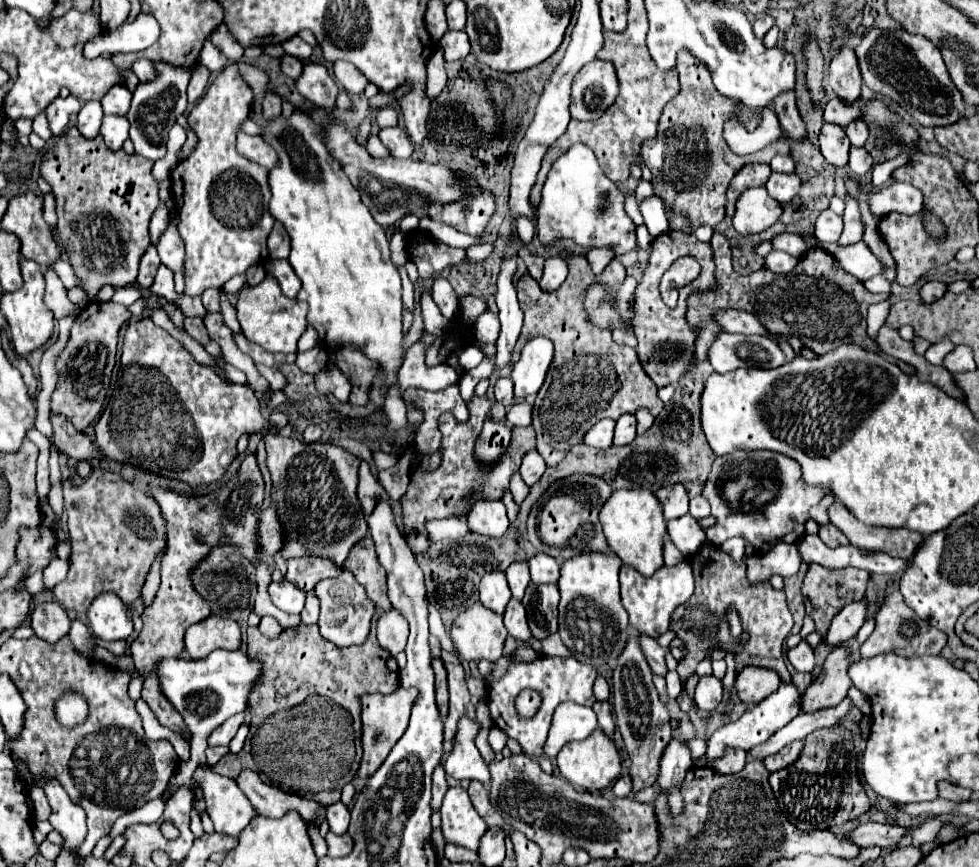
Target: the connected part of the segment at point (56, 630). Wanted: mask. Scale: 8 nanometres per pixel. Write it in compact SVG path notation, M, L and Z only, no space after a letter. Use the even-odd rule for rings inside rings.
M45 602L35 606L35 610L31 612L31 628L41 640L53 644L55 640L61 640L69 634L71 620L67 610L61 608L61 604Z

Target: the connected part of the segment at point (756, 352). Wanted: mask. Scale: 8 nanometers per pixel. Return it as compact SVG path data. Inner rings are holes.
M719 334L709 348L709 360L715 372L725 374L739 368L777 368L787 362L779 344L765 336Z

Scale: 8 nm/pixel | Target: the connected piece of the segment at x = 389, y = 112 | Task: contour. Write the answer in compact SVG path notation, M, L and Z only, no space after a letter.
M385 107L381 110L382 111L379 111L376 117L378 126L380 128L396 126L399 117L399 111L392 107Z

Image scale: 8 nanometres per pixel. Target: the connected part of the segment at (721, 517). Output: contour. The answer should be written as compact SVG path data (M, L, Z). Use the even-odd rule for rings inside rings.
M769 450L731 452L713 462L713 470L705 484L703 496L711 504L717 524L707 528L707 540L713 544L733 536L743 536L755 550L767 552L779 540L797 542L805 534L809 508L819 502L825 492L807 486L801 478L801 468L795 460Z

